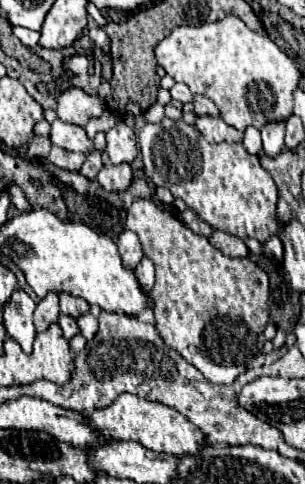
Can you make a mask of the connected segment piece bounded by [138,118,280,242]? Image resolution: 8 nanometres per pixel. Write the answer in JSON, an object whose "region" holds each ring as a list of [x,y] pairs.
{"region":[[[164,118],[160,124],[146,124],[138,134],[140,152],[144,156],[144,172],[146,176],[162,188],[168,188],[174,198],[180,198],[186,202],[190,210],[198,214],[200,220],[210,224],[214,230],[224,230],[238,238],[256,238],[258,242],[266,242],[270,236],[280,234],[278,218],[276,218],[276,202],[278,192],[272,176],[260,166],[258,156],[252,156],[246,152],[246,148],[236,144],[210,144],[206,138],[198,132],[196,126],[190,126],[186,122],[174,122],[170,118]]]}

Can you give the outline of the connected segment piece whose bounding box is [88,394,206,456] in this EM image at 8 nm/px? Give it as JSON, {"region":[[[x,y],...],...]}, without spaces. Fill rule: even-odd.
{"region":[[[120,394],[120,398],[104,408],[94,410],[92,416],[88,416],[90,424],[102,432],[104,438],[114,440],[136,440],[150,450],[166,452],[174,456],[186,456],[186,454],[198,454],[206,446],[206,436],[200,428],[196,428],[184,414],[176,412],[174,408],[168,408],[160,402],[148,402],[134,394]]]}

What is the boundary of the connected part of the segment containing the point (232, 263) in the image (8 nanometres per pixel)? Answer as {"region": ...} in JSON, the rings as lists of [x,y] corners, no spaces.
{"region":[[[152,198],[134,200],[128,210],[126,228],[136,232],[144,250],[144,256],[154,262],[156,284],[152,288],[152,312],[156,318],[156,332],[166,346],[176,350],[188,364],[198,368],[208,382],[232,384],[248,364],[262,354],[264,328],[268,324],[268,276],[248,258],[228,258],[204,236],[194,234],[170,212],[164,212]]]}

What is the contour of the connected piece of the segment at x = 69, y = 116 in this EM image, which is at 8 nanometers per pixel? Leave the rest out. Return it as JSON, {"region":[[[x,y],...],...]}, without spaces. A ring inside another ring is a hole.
{"region":[[[80,88],[66,90],[58,98],[58,108],[56,114],[60,120],[76,124],[76,126],[86,126],[90,118],[98,118],[106,110],[106,104],[100,96],[90,96],[82,92]]]}

